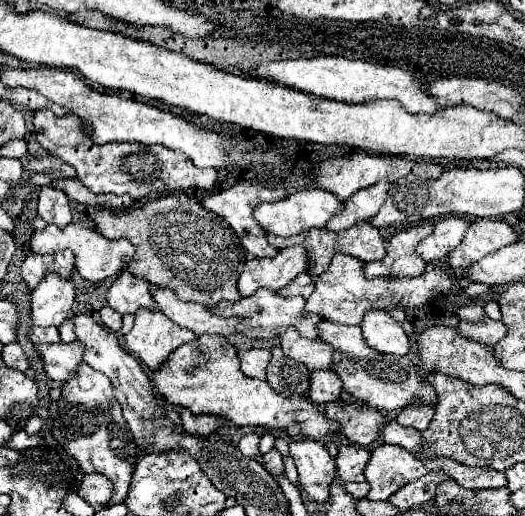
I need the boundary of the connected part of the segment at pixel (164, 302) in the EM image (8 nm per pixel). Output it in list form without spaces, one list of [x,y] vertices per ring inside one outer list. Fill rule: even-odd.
[[[151,285],[153,301],[157,303],[157,309],[163,311],[173,323],[191,329],[195,335],[205,333],[217,333],[223,337],[231,337],[237,329],[237,317],[217,317],[207,307],[199,303],[187,303],[181,301],[171,289],[167,287],[155,287]]]

